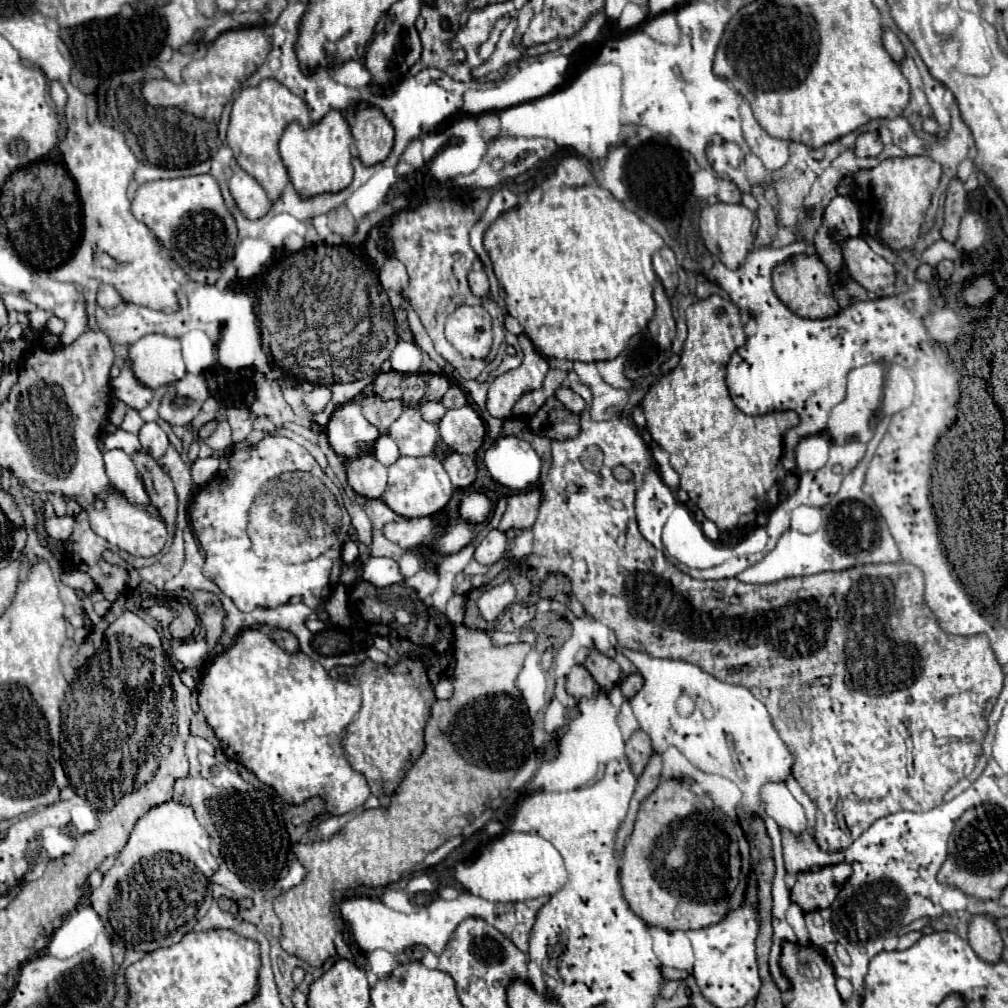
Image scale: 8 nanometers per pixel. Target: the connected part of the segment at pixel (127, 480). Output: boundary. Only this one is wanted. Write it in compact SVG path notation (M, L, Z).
M108 450L104 452L104 464L106 464L106 474L112 482L112 486L120 492L124 492L124 496L130 500L130 502L136 502L136 504L142 504L148 508L148 512L152 514L158 514L150 500L148 500L148 494L144 490L144 484L134 468L134 462L132 458L122 452L122 450Z

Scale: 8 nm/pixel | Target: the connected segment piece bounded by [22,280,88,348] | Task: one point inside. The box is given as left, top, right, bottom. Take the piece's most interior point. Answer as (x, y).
(60, 298)

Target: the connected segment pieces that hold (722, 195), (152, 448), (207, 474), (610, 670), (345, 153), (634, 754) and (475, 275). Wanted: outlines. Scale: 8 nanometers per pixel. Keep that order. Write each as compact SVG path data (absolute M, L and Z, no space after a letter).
M718 180L718 200L726 202L726 204L738 204L742 198L742 192L738 190L738 186L730 180Z
M148 422L148 424L142 426L142 430L140 430L140 444L142 444L142 450L148 452L156 460L170 446L168 438L166 438L166 432L156 422Z
M214 454L214 456L208 456L208 458L198 458L194 464L192 464L192 478L198 486L204 486L220 468L220 456Z
M596 650L590 652L584 666L588 668L588 672L592 674L592 678L596 680L596 684L602 692L610 692L622 678L620 676L620 666L612 658L608 658L608 656L604 656Z
M330 110L320 122L314 122L310 128L302 128L298 122L288 124L280 138L280 156L288 168L290 180L302 196L314 196L324 192L338 192L352 182L352 146L354 138L350 124L342 112Z
M636 730L628 740L626 740L626 756L632 764L632 770L636 772L636 776L642 774L642 770L646 768L648 760L652 754L652 742L650 736L644 730Z
M472 270L468 274L468 284L470 284L470 290L474 296L478 298L486 298L488 296L488 278L484 274L484 270Z

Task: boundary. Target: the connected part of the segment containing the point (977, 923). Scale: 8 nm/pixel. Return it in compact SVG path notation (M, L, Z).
M972 914L970 924L968 924L968 942L982 960L988 960L988 962L1000 960L1004 946L1002 946L1002 938L992 916Z

